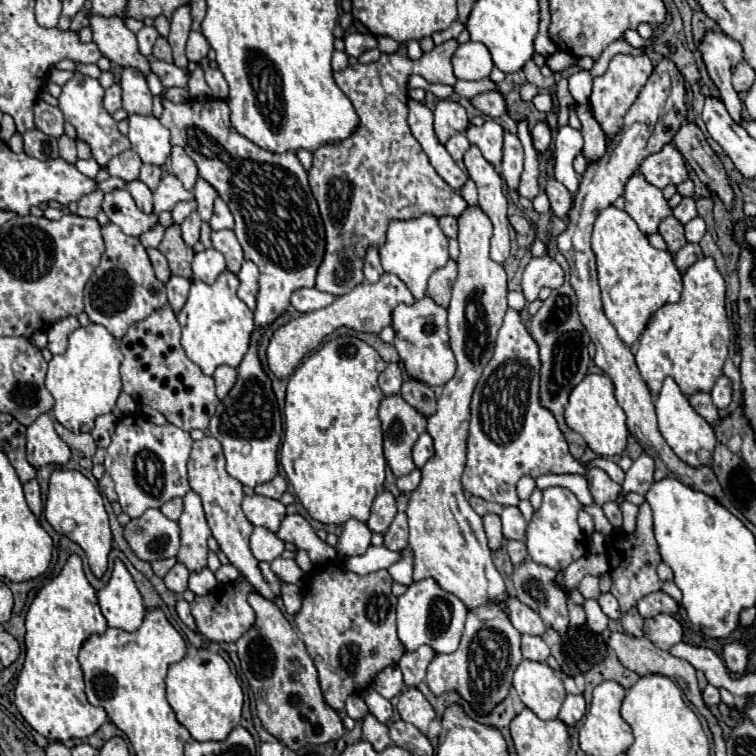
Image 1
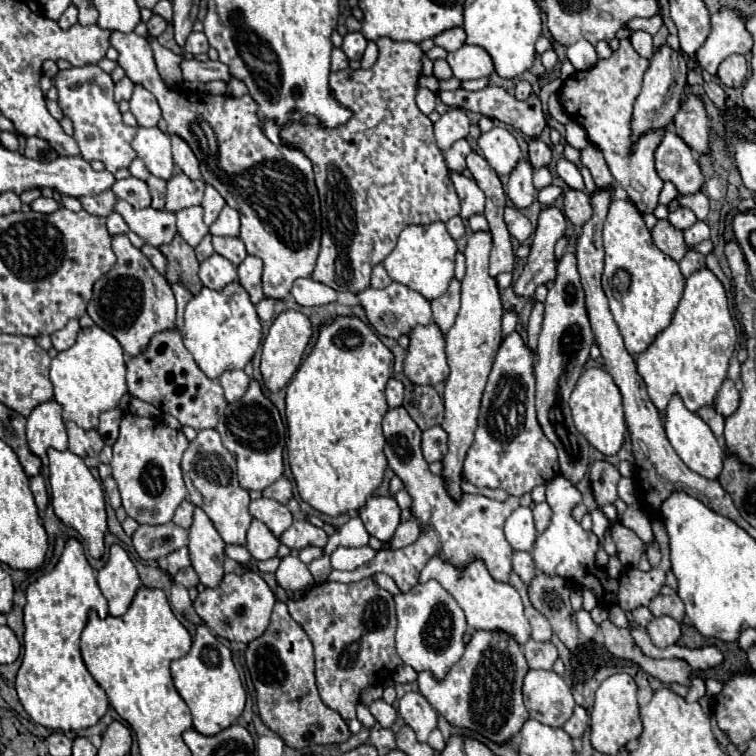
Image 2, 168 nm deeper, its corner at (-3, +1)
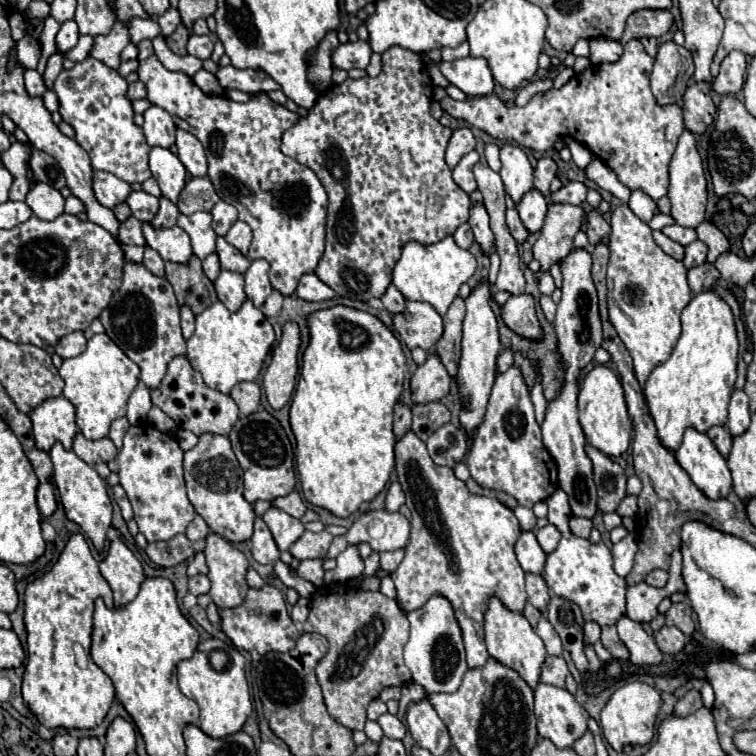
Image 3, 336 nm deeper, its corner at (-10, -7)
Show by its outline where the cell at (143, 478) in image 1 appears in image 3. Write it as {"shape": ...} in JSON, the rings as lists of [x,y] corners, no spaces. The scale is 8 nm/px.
{"shape":[[[144,424],[144,426],[128,428],[128,432],[124,436],[124,446],[116,456],[116,462],[120,466],[120,470],[118,470],[120,486],[126,490],[126,496],[134,508],[134,520],[138,522],[138,528],[146,536],[148,542],[168,540],[168,538],[184,532],[186,526],[196,516],[194,506],[190,504],[190,500],[186,496],[186,486],[184,486],[184,476],[182,476],[182,454],[184,452],[180,450],[174,436],[156,430],[152,424]]]}

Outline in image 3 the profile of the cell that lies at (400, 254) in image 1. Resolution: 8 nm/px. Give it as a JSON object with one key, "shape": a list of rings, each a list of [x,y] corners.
{"shape":[[[452,236],[430,246],[408,242],[402,250],[402,258],[394,266],[392,284],[400,290],[400,294],[406,300],[428,302],[438,314],[444,314],[452,304],[452,300],[458,296],[458,288],[472,278],[474,270],[476,270],[474,256],[468,250],[458,248]]]}

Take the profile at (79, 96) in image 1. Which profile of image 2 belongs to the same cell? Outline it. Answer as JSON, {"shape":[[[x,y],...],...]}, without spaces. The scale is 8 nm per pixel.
{"shape":[[[83,66],[59,70],[55,78],[55,86],[59,92],[59,106],[67,118],[71,118],[75,128],[75,142],[79,144],[81,156],[91,160],[101,160],[109,172],[117,172],[119,168],[127,168],[131,160],[137,156],[131,148],[131,140],[135,128],[125,126],[121,120],[121,112],[113,100],[113,80],[99,66]]]}

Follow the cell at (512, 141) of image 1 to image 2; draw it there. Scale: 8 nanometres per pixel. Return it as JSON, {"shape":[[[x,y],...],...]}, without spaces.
{"shape":[[[521,158],[515,166],[515,170],[509,174],[507,196],[511,198],[511,202],[517,208],[531,206],[531,202],[537,196],[537,190],[533,188],[533,182],[531,182],[531,174],[533,174],[533,166],[529,164],[527,158]]]}

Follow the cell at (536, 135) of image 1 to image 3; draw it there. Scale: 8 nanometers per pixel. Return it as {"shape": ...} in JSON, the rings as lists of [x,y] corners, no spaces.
{"shape":[[[540,158],[538,166],[534,170],[534,188],[544,194],[544,198],[550,202],[550,182],[556,176],[556,164],[550,158]]]}

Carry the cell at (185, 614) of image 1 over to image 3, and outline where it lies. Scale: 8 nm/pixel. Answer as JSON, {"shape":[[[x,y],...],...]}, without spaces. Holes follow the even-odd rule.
{"shape":[[[218,638],[202,640],[194,656],[178,664],[178,686],[184,696],[192,698],[200,706],[200,730],[208,734],[210,738],[222,738],[242,730],[246,718],[252,714],[250,690],[244,676],[244,664],[246,664],[246,658],[230,642],[222,642]],[[214,650],[222,650],[228,656],[228,662],[222,670],[216,670],[210,664],[210,652]]]}

